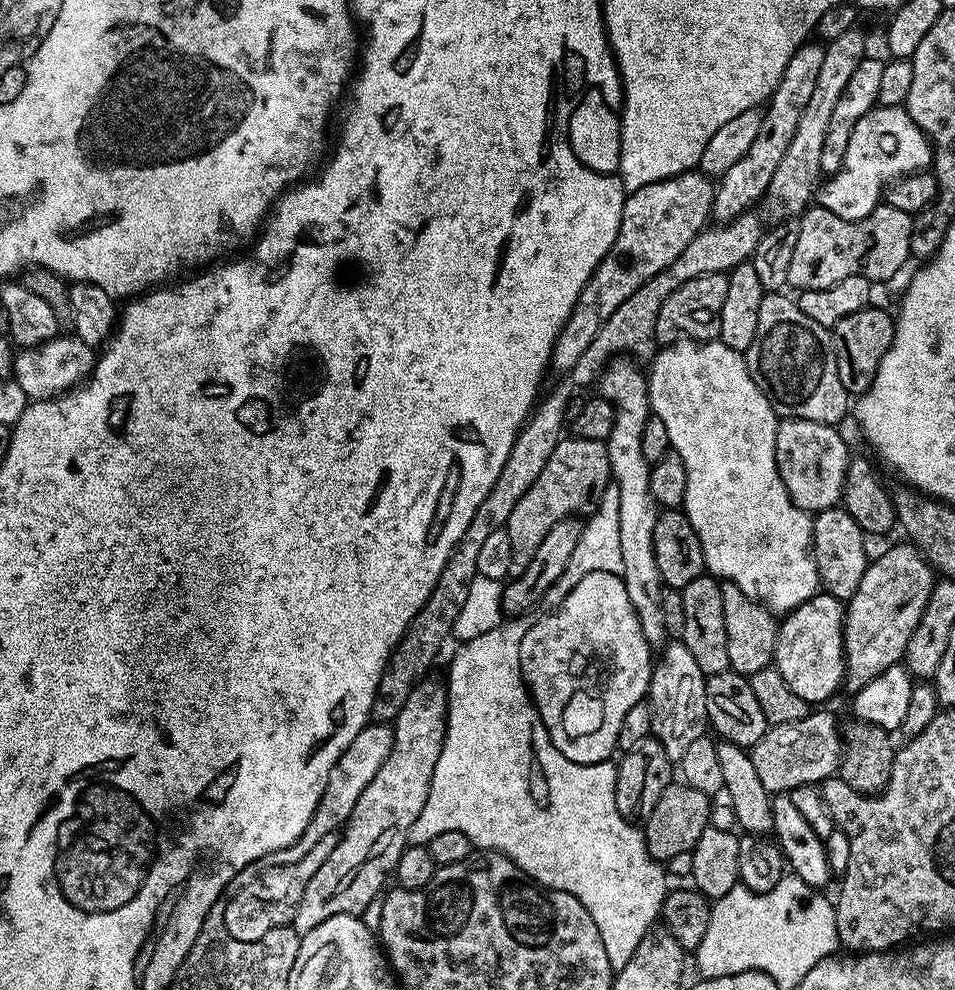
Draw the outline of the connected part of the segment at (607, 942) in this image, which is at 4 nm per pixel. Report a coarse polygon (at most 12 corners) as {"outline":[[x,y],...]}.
{"outline":[[528,614],[463,641],[407,839],[462,830],[574,894],[619,970],[670,885],[520,672]]}

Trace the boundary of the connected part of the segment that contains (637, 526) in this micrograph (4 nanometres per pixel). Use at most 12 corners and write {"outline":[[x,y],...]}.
{"outline":[[621,354],[598,378],[616,411],[606,443],[618,490],[626,594],[646,642],[669,639],[654,562],[661,509],[642,429],[645,369]]}

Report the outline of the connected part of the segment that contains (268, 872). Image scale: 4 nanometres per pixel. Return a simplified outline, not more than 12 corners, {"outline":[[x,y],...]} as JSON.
{"outline":[[326,834],[306,858],[257,871],[224,900],[238,942],[287,928],[310,878],[338,846]]}

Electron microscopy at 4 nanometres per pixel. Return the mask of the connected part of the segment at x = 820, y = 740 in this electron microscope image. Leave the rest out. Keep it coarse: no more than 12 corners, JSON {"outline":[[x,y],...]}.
{"outline":[[828,712],[773,724],[750,755],[769,794],[835,777],[842,728]]}

